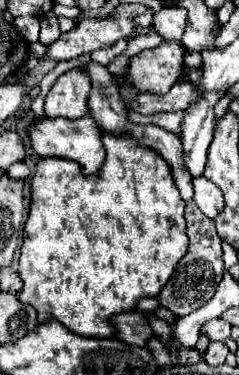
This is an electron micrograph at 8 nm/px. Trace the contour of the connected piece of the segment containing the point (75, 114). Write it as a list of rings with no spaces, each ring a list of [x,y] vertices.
[[[73,68],[59,76],[51,86],[45,100],[45,116],[47,118],[81,118],[87,110],[87,96],[91,90],[91,80],[87,70]]]

